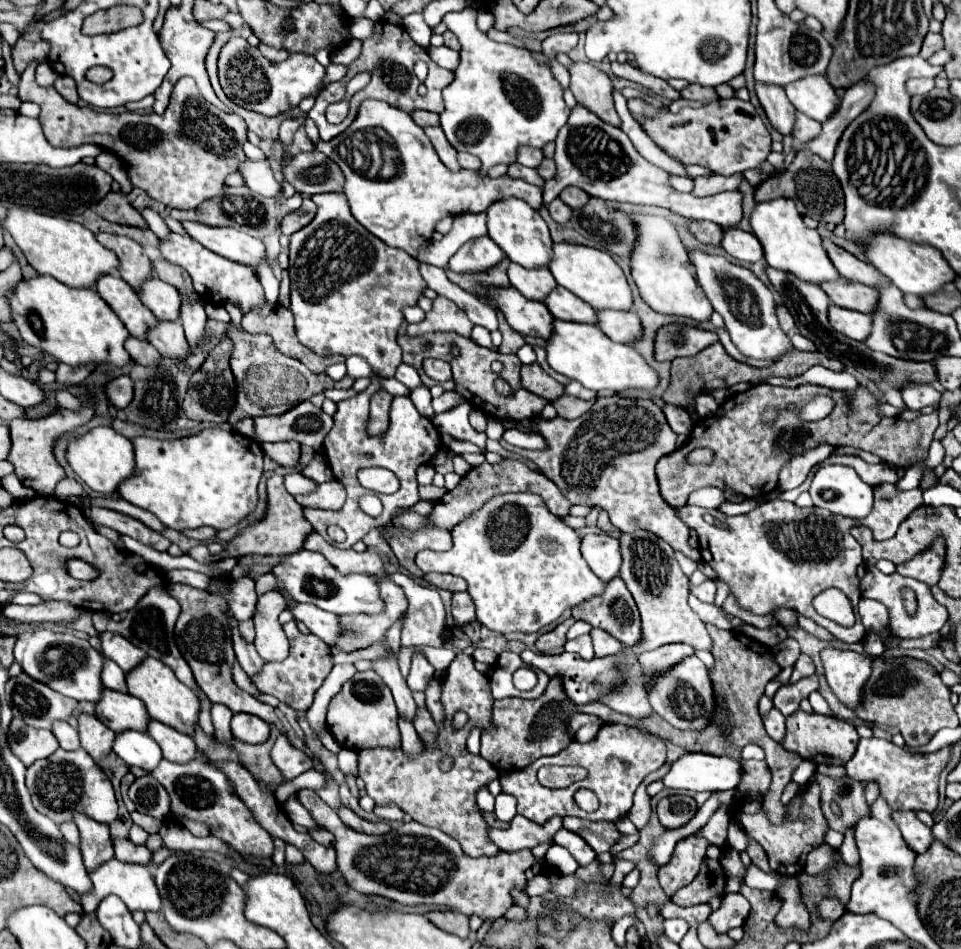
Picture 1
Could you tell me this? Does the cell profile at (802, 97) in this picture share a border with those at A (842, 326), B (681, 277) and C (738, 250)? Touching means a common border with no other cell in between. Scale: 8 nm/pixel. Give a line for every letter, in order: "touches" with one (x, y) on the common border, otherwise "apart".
A: apart
B: apart
C: apart

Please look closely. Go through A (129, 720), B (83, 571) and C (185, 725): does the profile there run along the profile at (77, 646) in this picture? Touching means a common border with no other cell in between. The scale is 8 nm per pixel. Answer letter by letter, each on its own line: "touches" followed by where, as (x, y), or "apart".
A: touches (101, 696)
B: apart
C: apart

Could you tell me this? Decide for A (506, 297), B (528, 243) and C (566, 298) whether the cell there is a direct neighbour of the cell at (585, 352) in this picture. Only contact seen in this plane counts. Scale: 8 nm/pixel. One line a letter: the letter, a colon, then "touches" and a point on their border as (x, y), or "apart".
A: touches (553, 330)
B: apart
C: touches (576, 321)

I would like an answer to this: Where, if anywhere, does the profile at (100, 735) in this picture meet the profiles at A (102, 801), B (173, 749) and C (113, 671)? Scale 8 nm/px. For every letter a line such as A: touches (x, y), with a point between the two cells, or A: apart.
A: touches (90, 755)
B: apart
C: apart

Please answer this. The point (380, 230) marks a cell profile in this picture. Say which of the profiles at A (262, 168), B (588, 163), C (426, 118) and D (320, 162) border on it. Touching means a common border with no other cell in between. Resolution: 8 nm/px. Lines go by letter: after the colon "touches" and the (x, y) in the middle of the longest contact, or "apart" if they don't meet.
A: apart
B: touches (542, 196)
C: touches (416, 123)
D: touches (336, 163)

